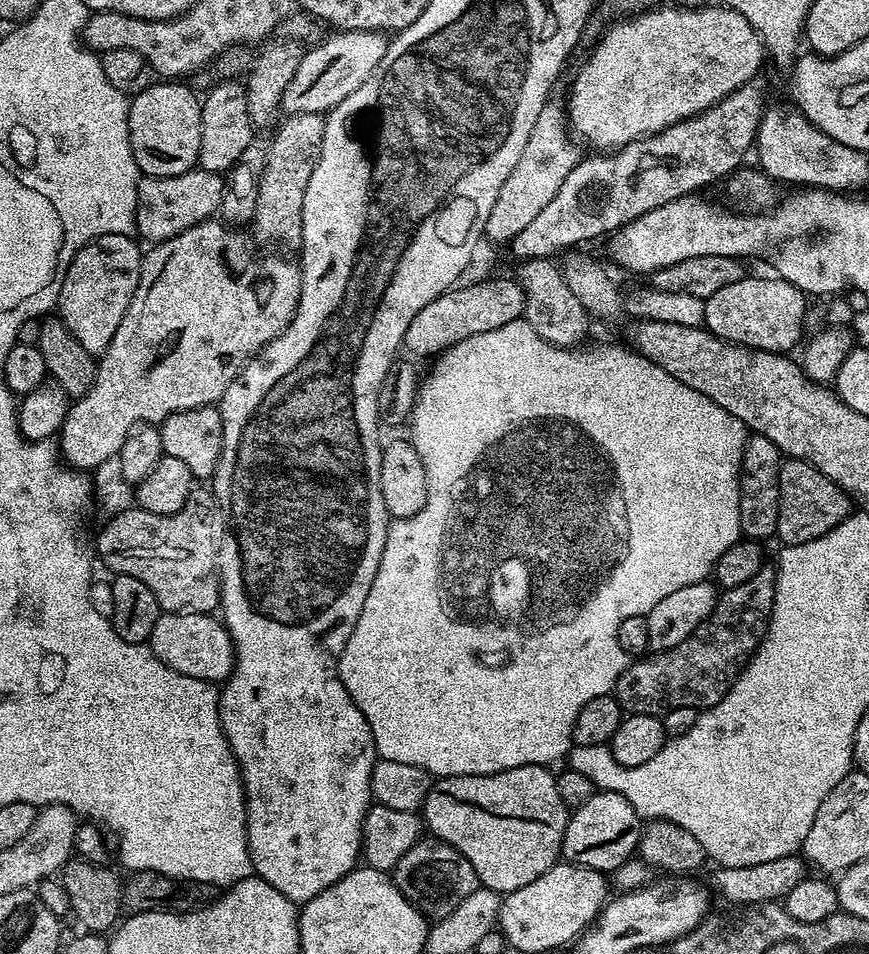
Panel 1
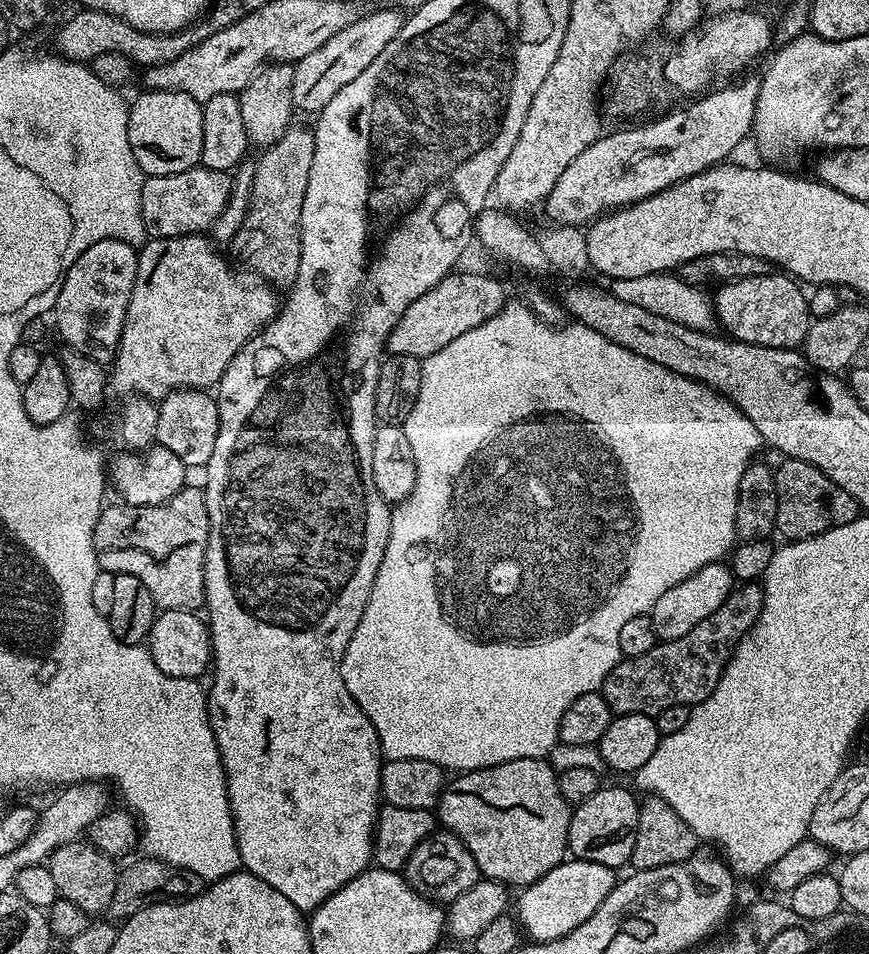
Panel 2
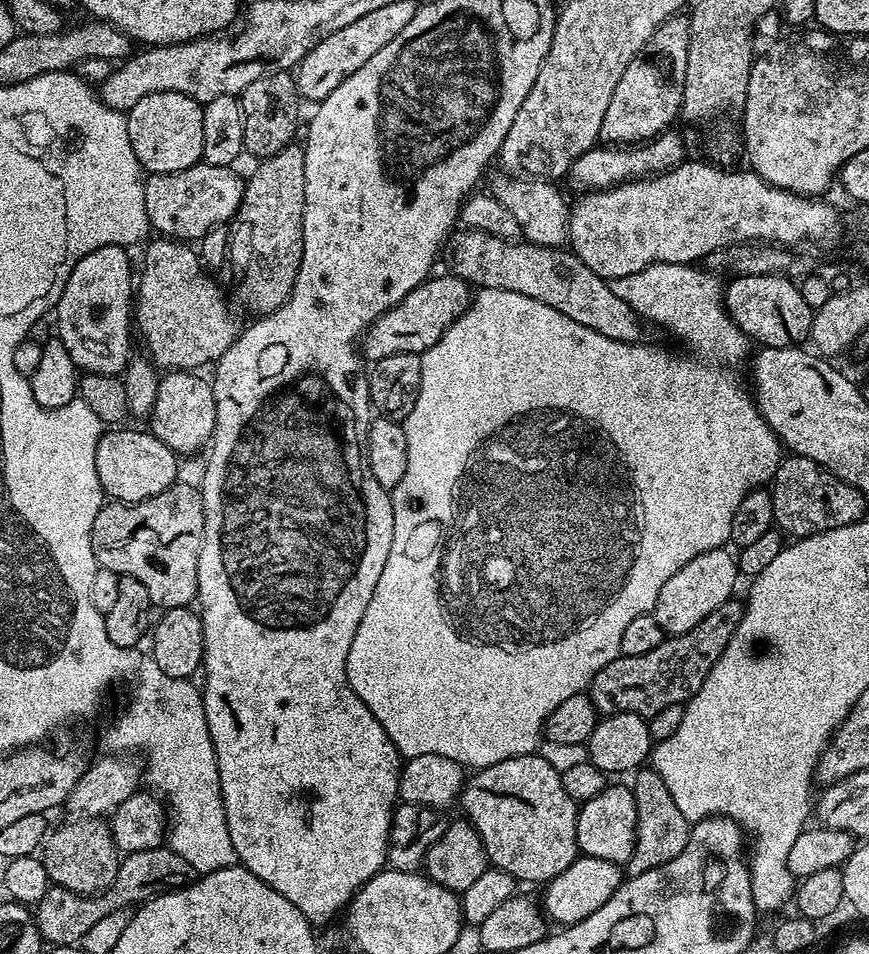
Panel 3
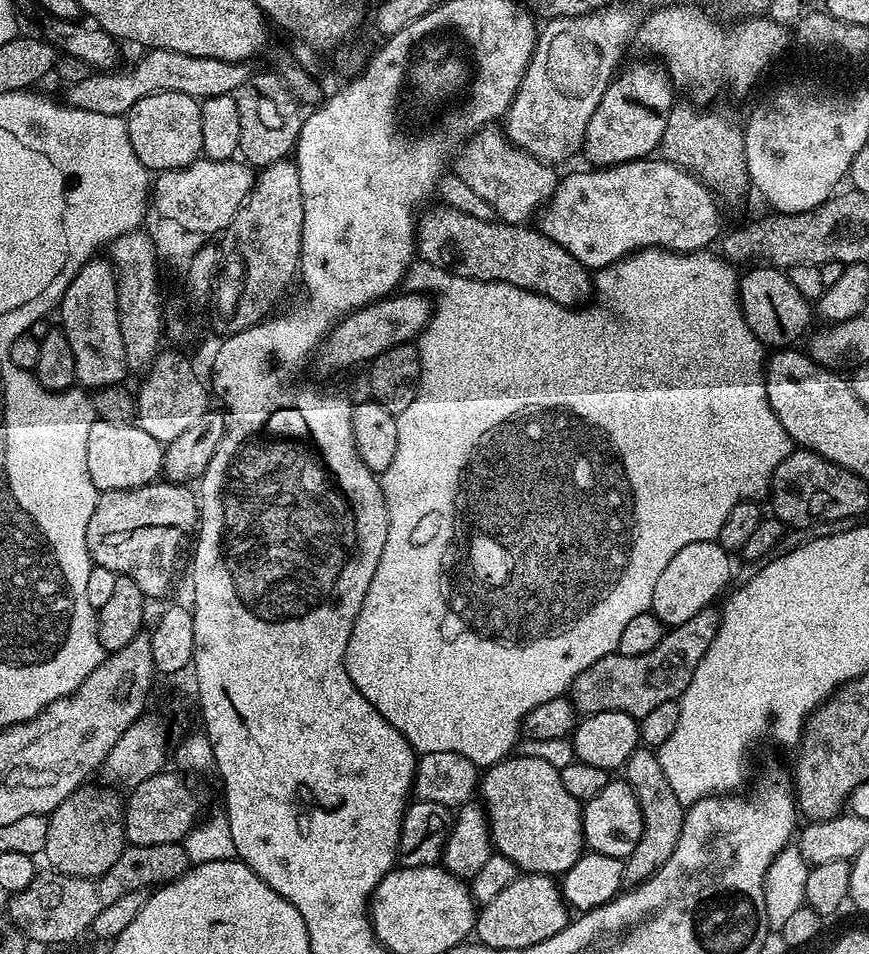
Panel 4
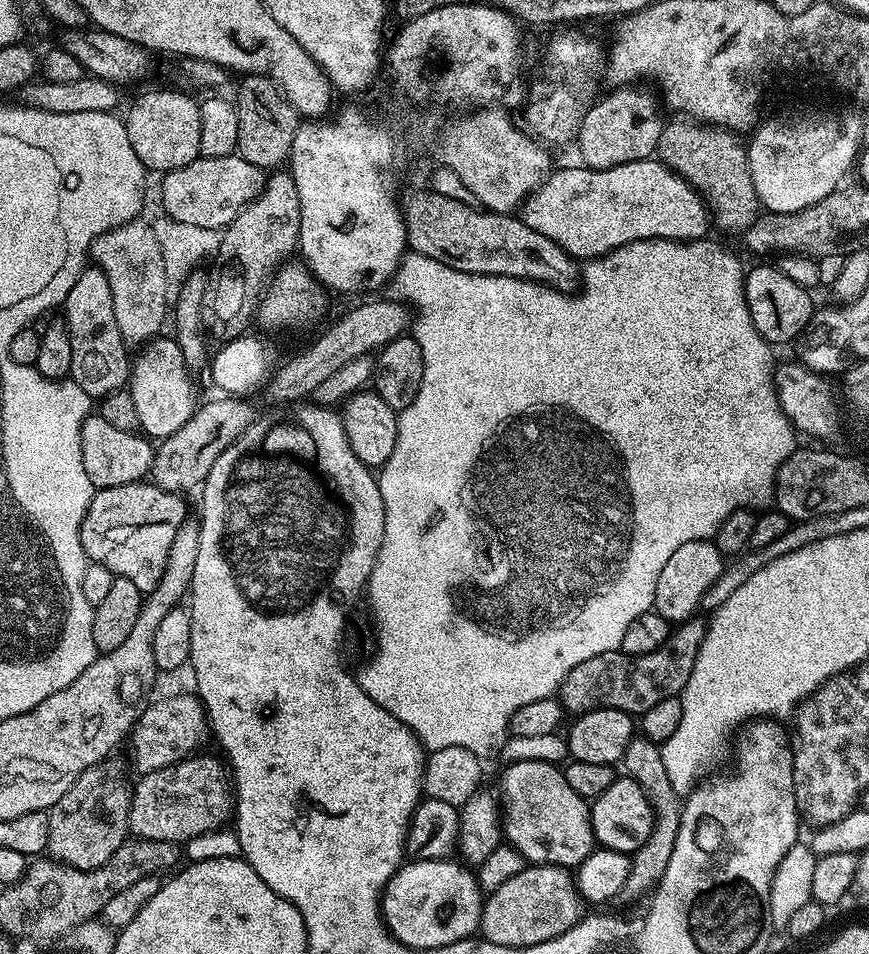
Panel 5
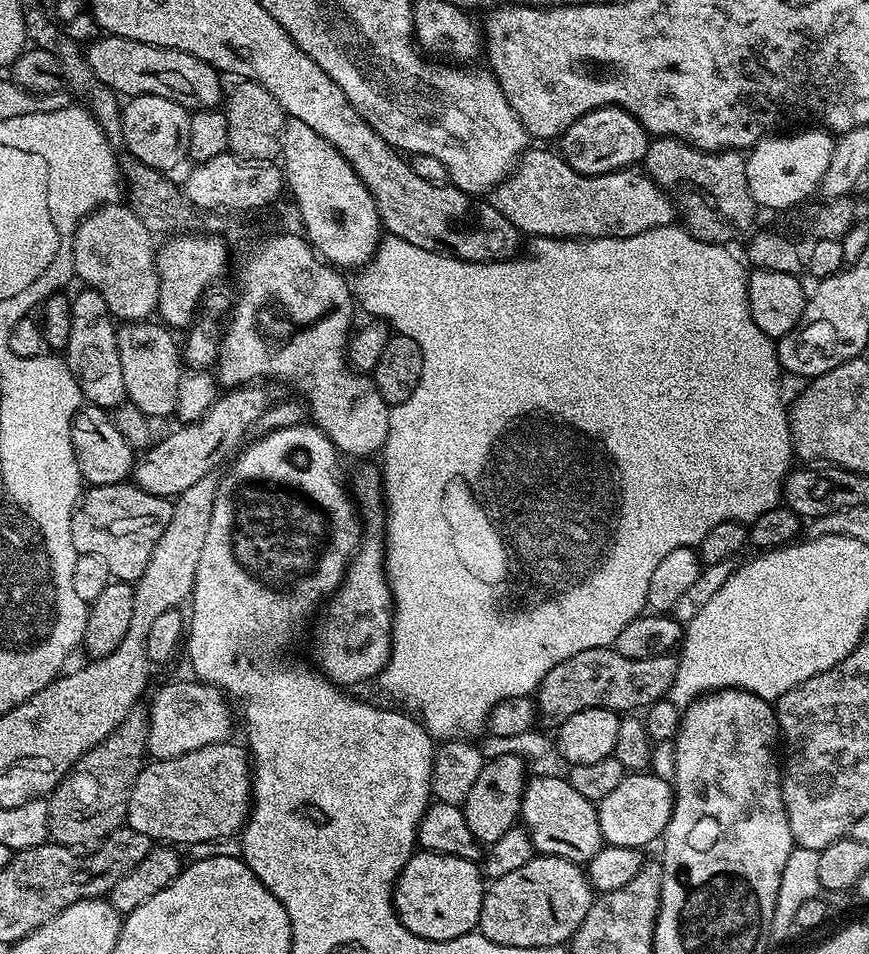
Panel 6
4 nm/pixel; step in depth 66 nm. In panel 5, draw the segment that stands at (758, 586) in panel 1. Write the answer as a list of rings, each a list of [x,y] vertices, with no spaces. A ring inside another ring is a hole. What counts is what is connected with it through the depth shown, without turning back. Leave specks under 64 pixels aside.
[[[693,618],[683,621],[669,636],[664,645],[650,654],[628,656],[626,653],[617,650],[594,654],[592,658],[586,658],[582,662],[578,662],[578,666],[574,666],[570,670],[570,674],[566,674],[563,684],[558,689],[558,699],[565,713],[569,717],[575,718],[583,716],[585,712],[593,712],[599,708],[613,708],[614,710],[627,712],[633,718],[639,718],[644,715],[646,710],[650,710],[650,706],[655,706],[657,702],[662,702],[671,696],[679,696],[684,691],[686,682],[694,670],[698,650],[704,641],[705,627],[706,624],[703,619],[700,621],[700,618]]]

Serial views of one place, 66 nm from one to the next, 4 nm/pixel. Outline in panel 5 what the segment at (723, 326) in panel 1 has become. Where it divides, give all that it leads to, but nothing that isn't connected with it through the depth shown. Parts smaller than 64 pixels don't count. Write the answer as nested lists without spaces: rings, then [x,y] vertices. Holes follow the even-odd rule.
[[[764,264],[761,268],[749,267],[744,277],[744,297],[750,310],[750,318],[758,334],[762,334],[762,338],[773,346],[791,345],[804,333],[804,327],[810,322],[814,311],[812,295],[809,289],[798,286],[794,278],[786,278],[779,266],[772,265],[771,268]]]

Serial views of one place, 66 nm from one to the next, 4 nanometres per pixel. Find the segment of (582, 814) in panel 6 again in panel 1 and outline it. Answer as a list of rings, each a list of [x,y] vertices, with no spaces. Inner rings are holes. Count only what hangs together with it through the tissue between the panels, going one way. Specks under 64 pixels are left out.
[[[531,764],[530,766],[514,766],[514,770],[502,770],[501,772],[486,774],[485,776],[446,776],[437,779],[424,799],[422,824],[427,831],[428,828],[432,831],[429,833],[435,839],[454,846],[454,850],[458,850],[458,854],[462,854],[462,858],[466,858],[466,862],[470,862],[470,866],[474,866],[476,879],[483,887],[501,894],[507,894],[514,890],[522,890],[522,886],[530,886],[530,882],[534,882],[534,878],[546,874],[546,870],[550,870],[558,863],[562,856],[560,847],[566,834],[569,815],[570,809],[566,806],[566,802],[562,802],[562,798],[558,795],[558,786],[556,785],[553,769],[543,764]]]

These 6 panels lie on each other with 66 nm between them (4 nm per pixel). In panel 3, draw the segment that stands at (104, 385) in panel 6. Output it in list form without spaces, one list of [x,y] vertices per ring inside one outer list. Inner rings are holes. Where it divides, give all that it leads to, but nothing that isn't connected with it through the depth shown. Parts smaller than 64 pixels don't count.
[[[102,244],[90,250],[86,258],[72,267],[60,300],[54,305],[55,335],[66,346],[66,350],[70,350],[70,358],[74,358],[81,373],[119,377],[133,355],[128,324],[130,328],[134,264],[132,268],[128,252],[127,247],[118,244]]]

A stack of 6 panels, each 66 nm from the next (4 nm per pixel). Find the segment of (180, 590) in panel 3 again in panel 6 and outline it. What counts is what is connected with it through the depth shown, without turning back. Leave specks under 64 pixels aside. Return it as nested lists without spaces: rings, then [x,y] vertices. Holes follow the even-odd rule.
[[[132,482],[97,484],[83,493],[72,511],[72,541],[77,553],[102,558],[117,581],[135,582],[146,570],[151,552],[170,522],[172,507],[165,497],[147,493]]]

